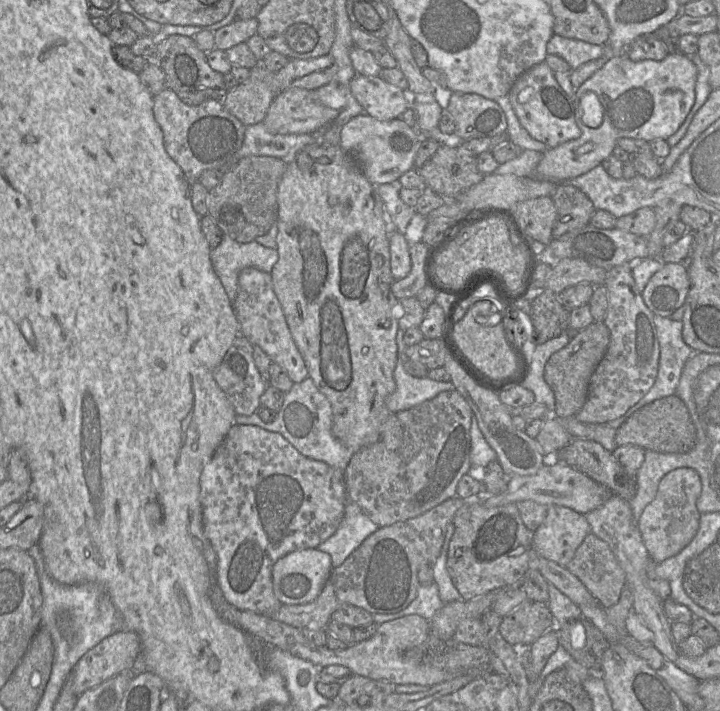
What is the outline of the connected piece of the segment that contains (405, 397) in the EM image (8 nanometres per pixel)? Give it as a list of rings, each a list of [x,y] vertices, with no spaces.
[[[398,349],[398,361],[393,372],[396,389],[385,400],[385,405],[392,414],[415,407],[443,391],[455,389],[451,381],[440,382],[410,375],[404,369],[407,360],[409,358],[405,349]]]

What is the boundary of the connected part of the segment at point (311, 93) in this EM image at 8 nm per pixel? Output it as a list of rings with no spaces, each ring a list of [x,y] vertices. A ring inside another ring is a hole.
[[[294,87],[275,97],[262,122],[272,134],[308,134],[332,122],[338,114],[319,101],[315,90]]]

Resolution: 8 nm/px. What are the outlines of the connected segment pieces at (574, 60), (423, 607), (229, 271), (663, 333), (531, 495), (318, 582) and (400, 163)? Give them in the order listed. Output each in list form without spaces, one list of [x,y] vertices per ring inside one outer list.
[[[553,34],[547,43],[547,54],[563,58],[575,70],[604,56],[604,46]]]
[[[435,582],[430,585],[420,585],[416,598],[405,609],[391,614],[373,614],[373,623],[379,626],[408,615],[419,615],[430,621],[444,604],[439,597],[438,586]]]
[[[223,235],[220,244],[211,249],[210,259],[228,298],[233,302],[237,295],[238,276],[241,270],[254,267],[271,273],[278,260],[278,251],[255,240],[240,243],[228,235]]]
[[[655,315],[654,324],[660,346],[658,374],[650,390],[621,417],[606,424],[614,429],[633,413],[654,400],[676,394],[686,362],[695,352],[683,340],[683,323]]]
[[[545,457],[544,465],[537,473],[528,476],[511,476],[505,492],[495,496],[481,497],[481,502],[486,508],[494,508],[531,500],[547,507],[551,505],[564,506],[585,515],[599,508],[611,494],[606,487],[585,473],[566,463]]]
[[[317,548],[291,552],[280,558],[272,568],[273,591],[282,604],[311,602],[321,592],[332,569],[331,556]]]
[[[364,113],[342,126],[340,147],[353,158],[372,184],[380,185],[398,180],[414,168],[414,158],[423,138],[416,127],[409,127],[399,118],[380,121]]]

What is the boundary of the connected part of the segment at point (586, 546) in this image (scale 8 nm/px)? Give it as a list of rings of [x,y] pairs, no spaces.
[[[590,532],[566,569],[576,576],[604,608],[615,605],[626,585],[626,575],[609,545]]]

